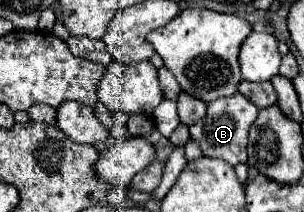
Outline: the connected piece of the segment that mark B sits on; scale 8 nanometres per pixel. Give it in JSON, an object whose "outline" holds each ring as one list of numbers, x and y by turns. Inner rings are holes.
{"outline":[[240,92,214,100,208,104,208,114,190,126,190,136,200,144,202,154,208,158,222,158,228,164,236,166,240,162,246,162,246,142,248,142,248,130,254,124,258,116,258,108]]}

